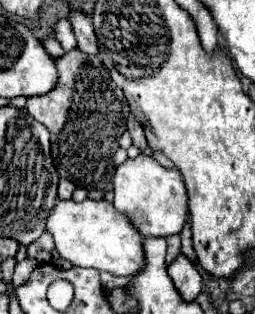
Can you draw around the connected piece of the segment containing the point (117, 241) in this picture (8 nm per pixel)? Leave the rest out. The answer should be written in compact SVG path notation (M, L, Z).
M58 199L58 205L48 217L46 231L54 237L58 253L76 267L92 267L124 277L134 277L144 269L144 247L140 231L136 231L132 219L116 211L116 207L106 199L84 199L82 203L72 199Z

